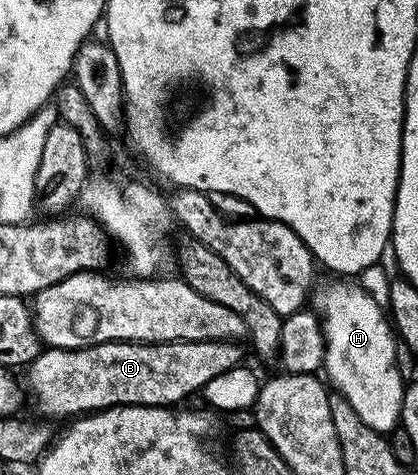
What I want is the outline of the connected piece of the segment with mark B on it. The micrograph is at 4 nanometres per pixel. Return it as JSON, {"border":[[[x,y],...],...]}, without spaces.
{"border":[[[192,341],[191,343],[97,343],[94,347],[78,347],[69,351],[63,347],[43,349],[25,368],[25,386],[34,398],[39,416],[70,415],[81,417],[87,413],[105,411],[107,407],[169,407],[178,405],[181,399],[201,392],[212,377],[228,373],[228,369],[243,362],[242,351],[237,342]]]}

